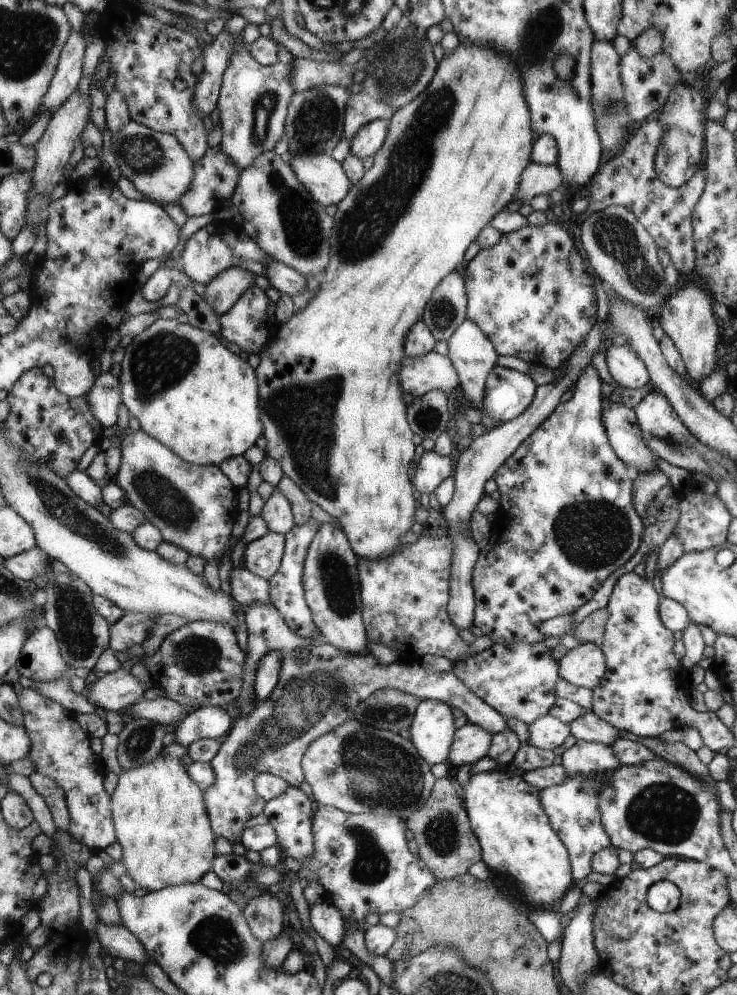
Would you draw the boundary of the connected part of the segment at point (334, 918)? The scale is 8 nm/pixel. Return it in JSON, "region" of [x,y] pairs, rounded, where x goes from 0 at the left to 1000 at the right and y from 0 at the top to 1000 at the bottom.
{"region":[[[445,903],[441,906],[427,907],[422,911],[421,927],[423,933],[452,953],[463,952],[468,941],[468,925],[459,913],[449,909]]]}

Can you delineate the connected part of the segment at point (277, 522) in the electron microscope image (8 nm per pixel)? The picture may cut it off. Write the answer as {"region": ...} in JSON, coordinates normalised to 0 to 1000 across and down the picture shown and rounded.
{"region":[[[372,488],[372,494],[361,503],[354,517],[364,525],[365,535],[388,538],[400,529],[393,503]]]}

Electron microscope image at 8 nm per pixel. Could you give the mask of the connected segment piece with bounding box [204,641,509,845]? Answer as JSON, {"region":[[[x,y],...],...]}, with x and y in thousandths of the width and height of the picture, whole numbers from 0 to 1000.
{"region":[[[427,645],[418,650],[417,664],[402,665],[395,655],[385,655],[380,665],[380,680],[364,703],[334,720],[323,721],[311,737],[300,745],[294,761],[285,766],[293,784],[278,796],[290,839],[307,842],[312,849],[326,847],[335,832],[334,826],[349,822],[360,814],[360,804],[345,794],[350,776],[364,776],[383,782],[389,788],[407,791],[414,784],[408,766],[415,754],[440,738],[457,733],[478,722],[486,708],[518,691],[536,692],[564,699],[571,706],[579,703],[605,706],[613,713],[624,712],[634,726],[649,728],[665,738],[684,736],[688,724],[632,689],[632,685],[611,675],[589,675],[567,662],[539,662],[532,667],[518,667],[507,657],[469,657],[459,649]]]}

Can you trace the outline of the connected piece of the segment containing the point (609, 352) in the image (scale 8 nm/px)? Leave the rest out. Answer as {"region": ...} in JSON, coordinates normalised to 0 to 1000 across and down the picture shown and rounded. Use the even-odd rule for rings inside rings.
{"region":[[[852,345],[826,349],[822,352],[822,365],[828,378],[841,389],[868,391],[883,383],[875,364]]]}

